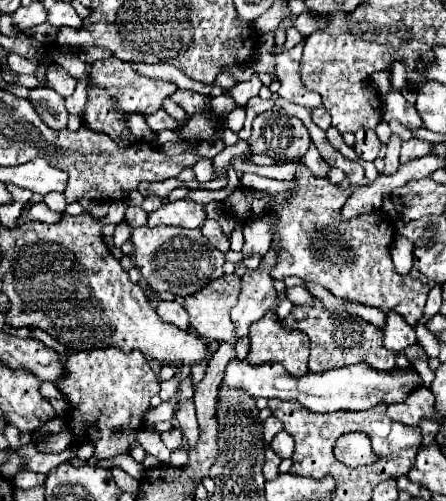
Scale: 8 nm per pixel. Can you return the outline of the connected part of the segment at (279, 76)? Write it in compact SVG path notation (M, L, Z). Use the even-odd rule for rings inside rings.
M303 41L295 45L291 51L279 53L275 59L275 79L281 83L279 97L305 108L320 107L322 100L319 93L305 89L301 83L301 75L299 75L301 49L303 49Z

